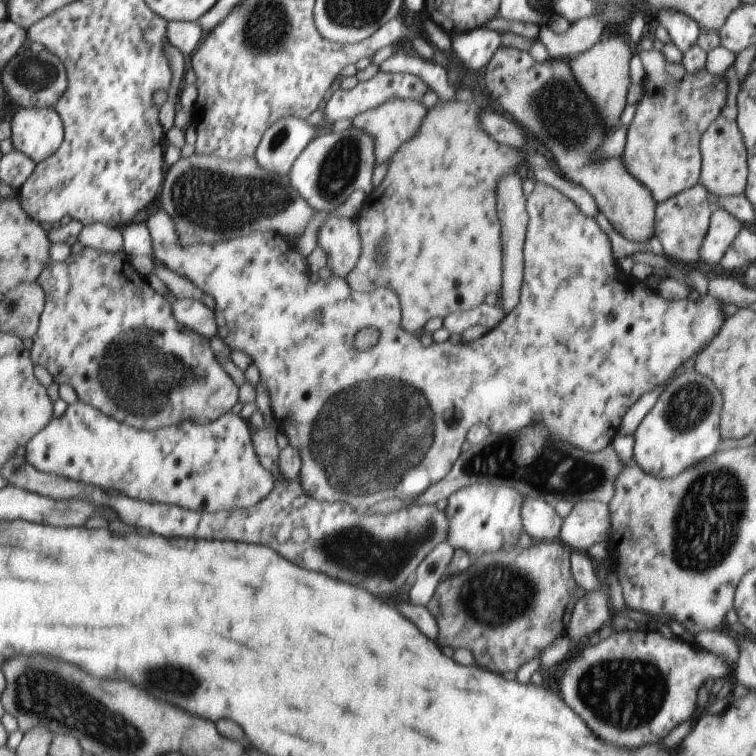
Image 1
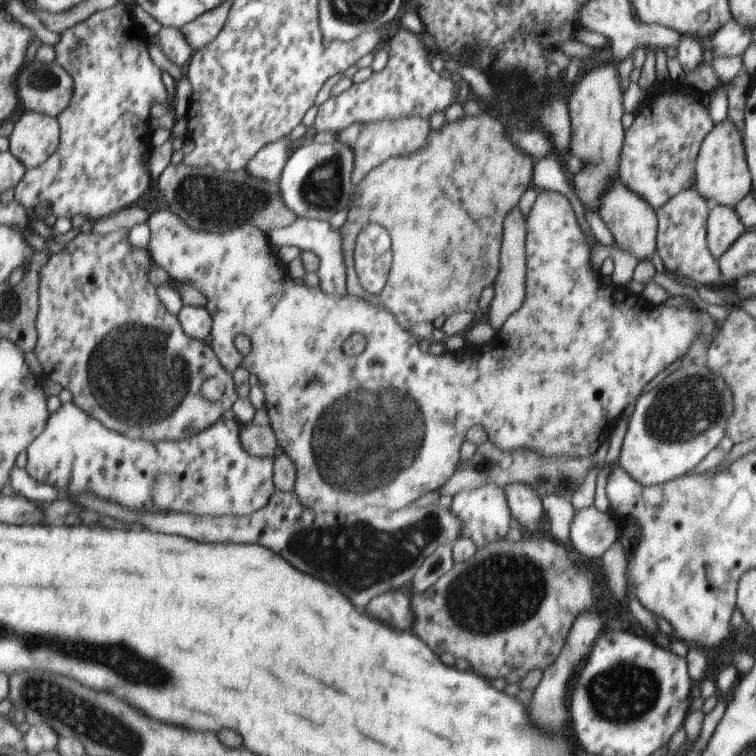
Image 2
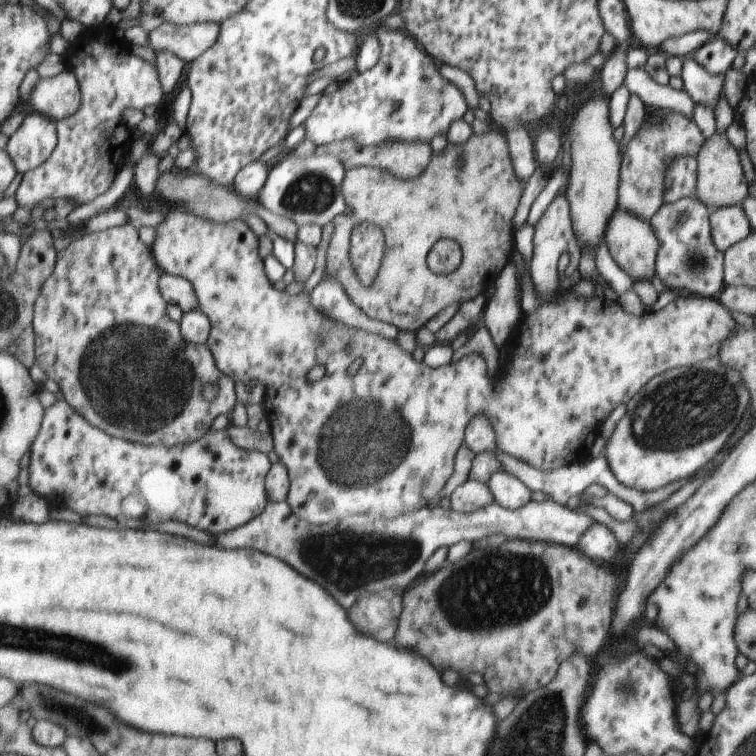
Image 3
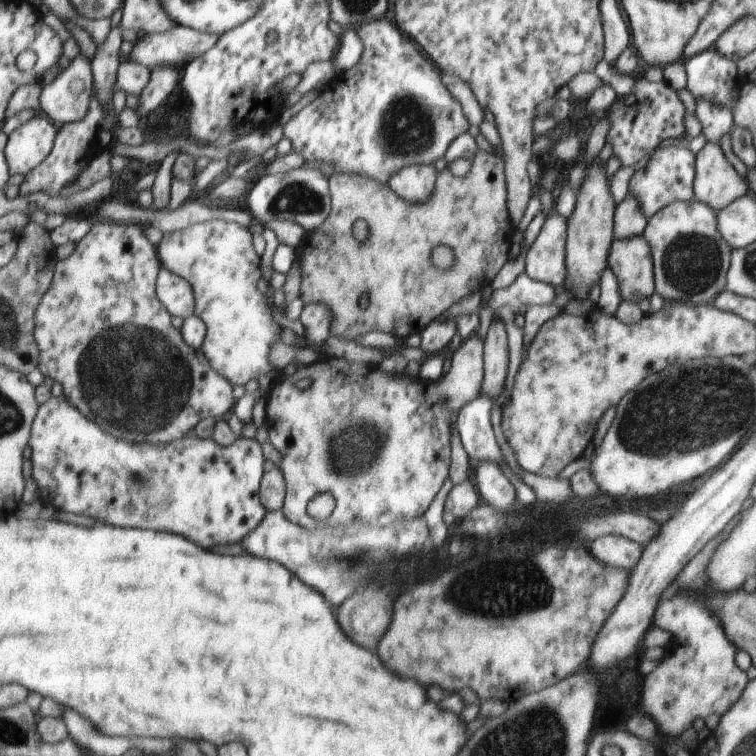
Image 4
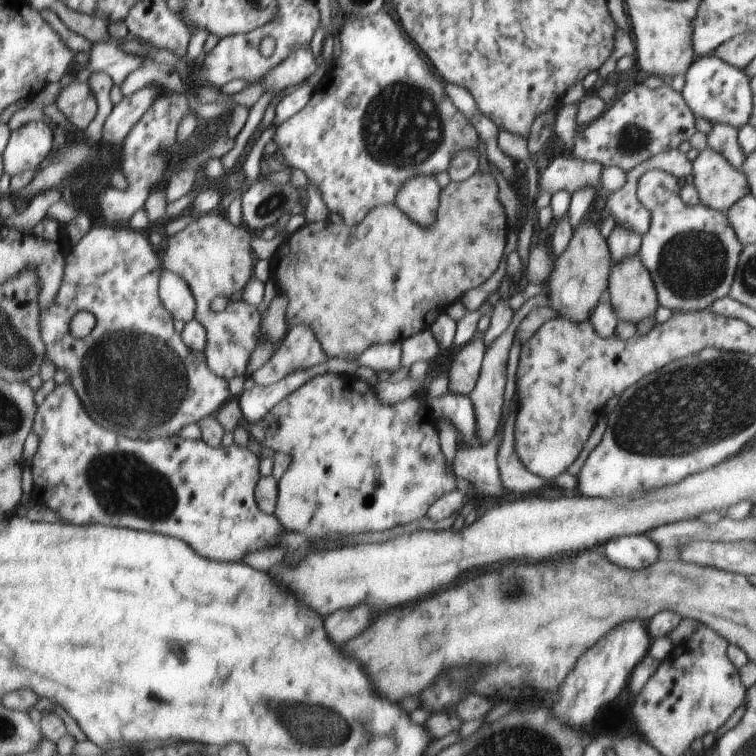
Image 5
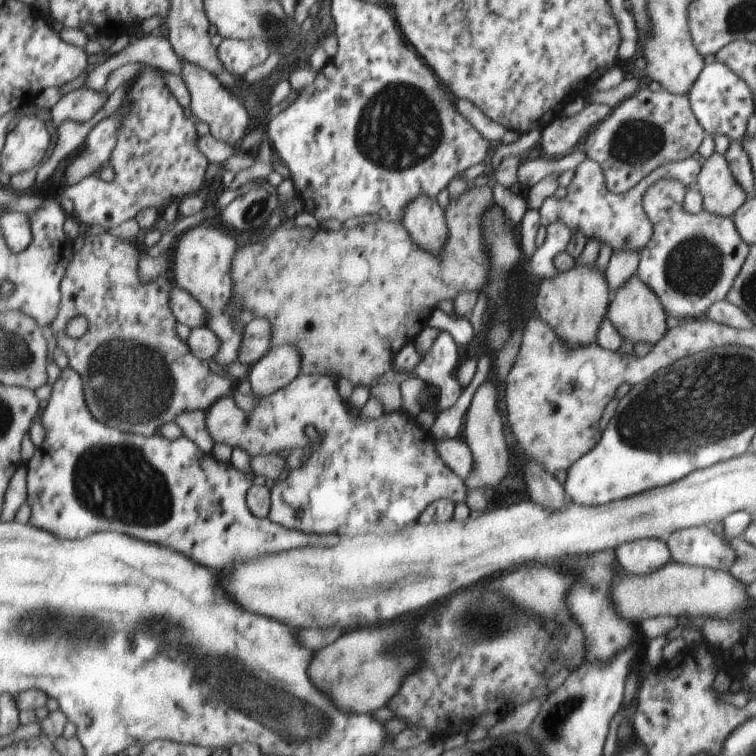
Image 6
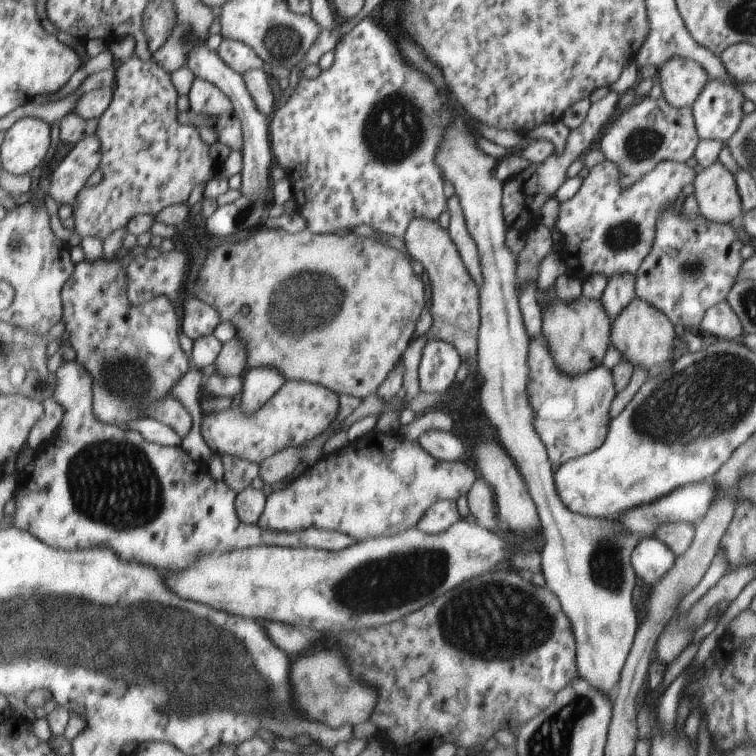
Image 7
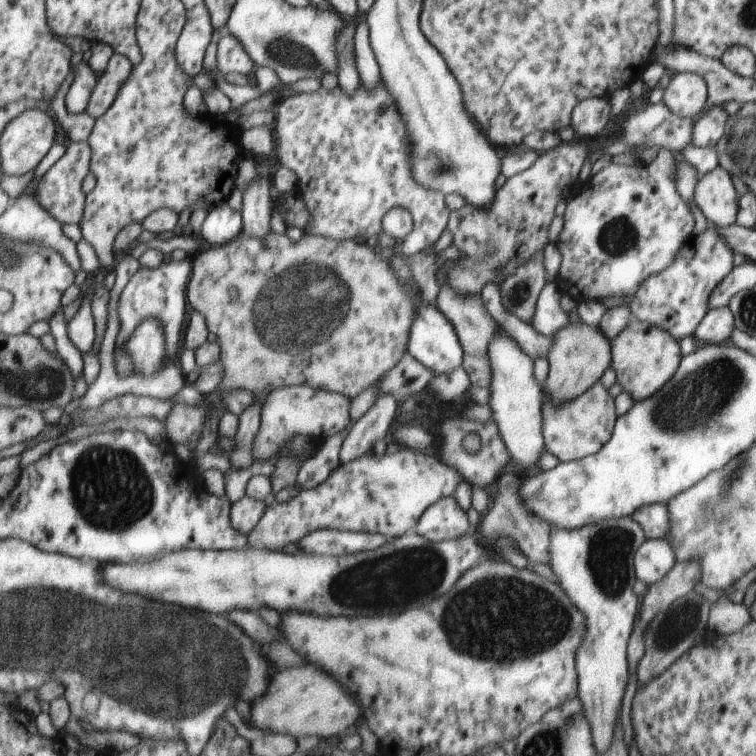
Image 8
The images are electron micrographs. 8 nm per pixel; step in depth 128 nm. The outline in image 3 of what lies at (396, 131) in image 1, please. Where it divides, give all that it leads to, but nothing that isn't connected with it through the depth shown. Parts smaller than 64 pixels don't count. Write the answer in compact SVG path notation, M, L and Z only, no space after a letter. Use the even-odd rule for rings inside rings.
M346 139L345 141L337 141L330 144L326 150L338 156L345 170L360 167L376 167L393 173L398 179L403 181L411 181L418 178L430 164L433 157L428 143L384 143L360 147L354 141Z

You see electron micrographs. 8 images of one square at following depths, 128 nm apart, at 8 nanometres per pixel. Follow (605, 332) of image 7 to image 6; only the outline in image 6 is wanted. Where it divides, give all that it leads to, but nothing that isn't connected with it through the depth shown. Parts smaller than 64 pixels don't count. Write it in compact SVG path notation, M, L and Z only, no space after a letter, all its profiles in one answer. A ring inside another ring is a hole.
M574 266L568 272L560 273L553 279L544 279L534 308L536 315L549 324L560 337L561 342L568 349L590 347L597 342L599 329L606 316L606 308L610 307L611 290L605 273L599 272L593 267Z

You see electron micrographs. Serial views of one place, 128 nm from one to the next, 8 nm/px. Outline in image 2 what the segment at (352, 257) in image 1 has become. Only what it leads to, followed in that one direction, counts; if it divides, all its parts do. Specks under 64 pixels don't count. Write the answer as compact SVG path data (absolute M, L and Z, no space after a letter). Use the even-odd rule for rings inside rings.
M300 217L296 223L288 225L286 228L273 228L272 231L268 231L268 240L279 248L295 246L301 251L309 250L317 254L320 259L319 269L317 270L318 278L320 278L319 287L329 295L343 297L347 294L347 276L341 247L341 233L339 229L333 229L328 221Z

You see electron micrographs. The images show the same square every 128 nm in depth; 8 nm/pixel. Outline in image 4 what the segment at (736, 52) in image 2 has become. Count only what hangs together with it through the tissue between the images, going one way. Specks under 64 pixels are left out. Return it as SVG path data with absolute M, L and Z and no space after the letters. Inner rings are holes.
M714 46L708 51L684 59L684 64L688 77L685 88L690 91L695 100L703 99L719 107L728 107L732 112L732 108L737 105L743 80L738 75L736 62L722 56Z

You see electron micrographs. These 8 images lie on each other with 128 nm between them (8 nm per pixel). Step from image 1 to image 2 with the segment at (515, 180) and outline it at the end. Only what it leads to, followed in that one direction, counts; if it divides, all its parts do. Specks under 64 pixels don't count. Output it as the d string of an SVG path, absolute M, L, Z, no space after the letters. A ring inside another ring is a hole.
M515 207L514 216L510 216L510 224L506 224L506 248L502 248L502 276L498 276L497 283L493 284L495 295L487 300L490 304L487 322L491 324L496 332L500 332L510 316L514 316L525 302L524 276L527 276L527 256L524 256L524 238L527 238L524 216L520 209Z

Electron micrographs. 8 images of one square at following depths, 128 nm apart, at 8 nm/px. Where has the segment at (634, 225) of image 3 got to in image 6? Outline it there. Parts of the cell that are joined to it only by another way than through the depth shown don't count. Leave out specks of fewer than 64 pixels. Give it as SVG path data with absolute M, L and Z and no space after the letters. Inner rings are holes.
M634 275L624 287L614 292L613 302L609 307L609 321L617 328L623 340L646 343L654 347L665 338L668 327L666 326L667 313L661 305L660 298L637 275Z

